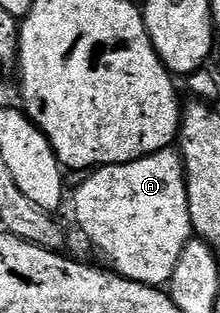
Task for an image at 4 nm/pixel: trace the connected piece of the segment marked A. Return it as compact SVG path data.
M177 150L157 151L131 163L91 170L74 193L74 219L79 229L117 275L149 287L169 284L181 251L192 238L186 170Z

